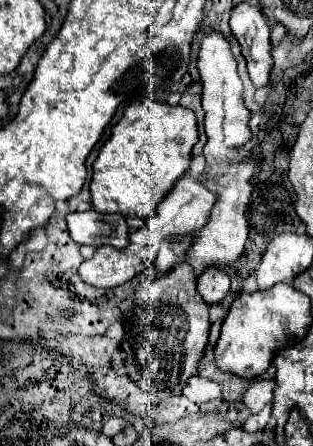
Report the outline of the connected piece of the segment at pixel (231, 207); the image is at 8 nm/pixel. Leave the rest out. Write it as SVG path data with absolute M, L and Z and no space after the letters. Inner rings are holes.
M209 33L201 39L201 51L199 51L199 73L203 79L203 109L205 109L205 133L209 137L203 155L207 159L207 169L203 173L205 185L217 193L217 203L211 211L211 219L195 237L193 247L187 251L187 261L191 267L195 267L195 273L201 275L201 271L209 265L231 265L239 259L243 253L249 227L245 221L245 207L251 195L249 179L255 173L255 167L259 165L257 157L243 157L233 151L233 147L247 145L253 137L249 131L249 119L251 113L243 103L243 83L237 75L237 63L231 55L229 43L219 33Z

